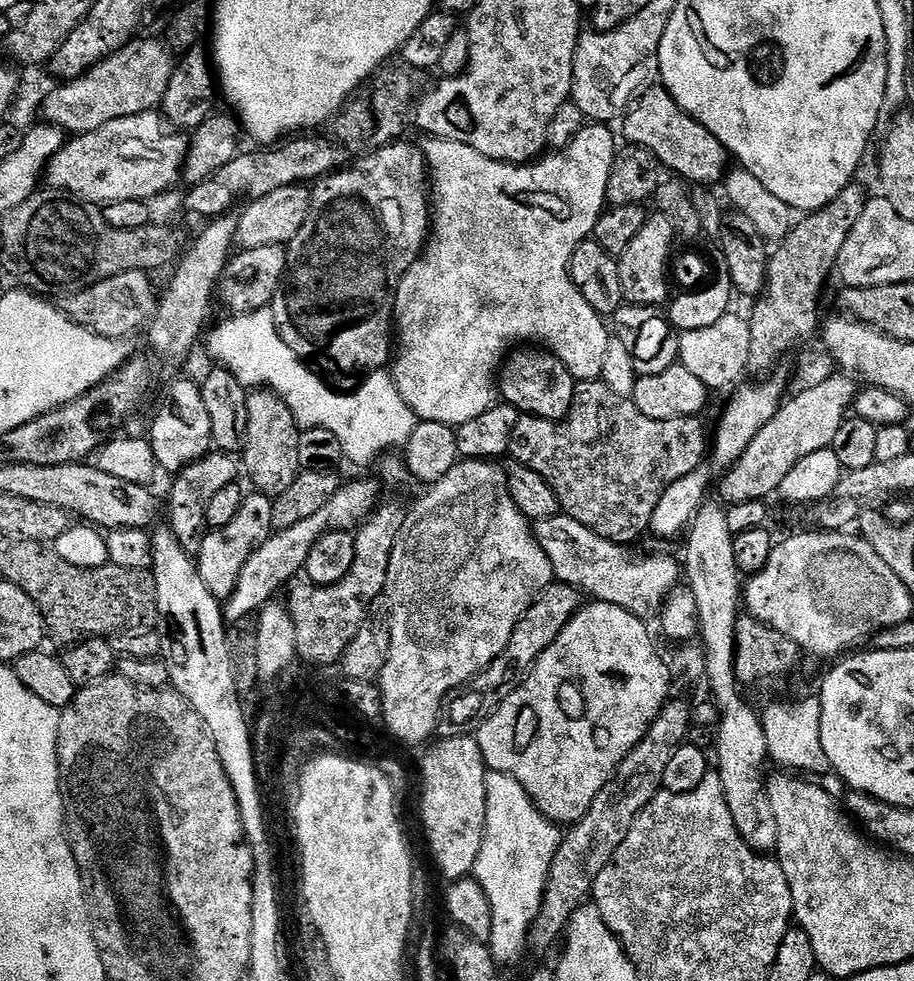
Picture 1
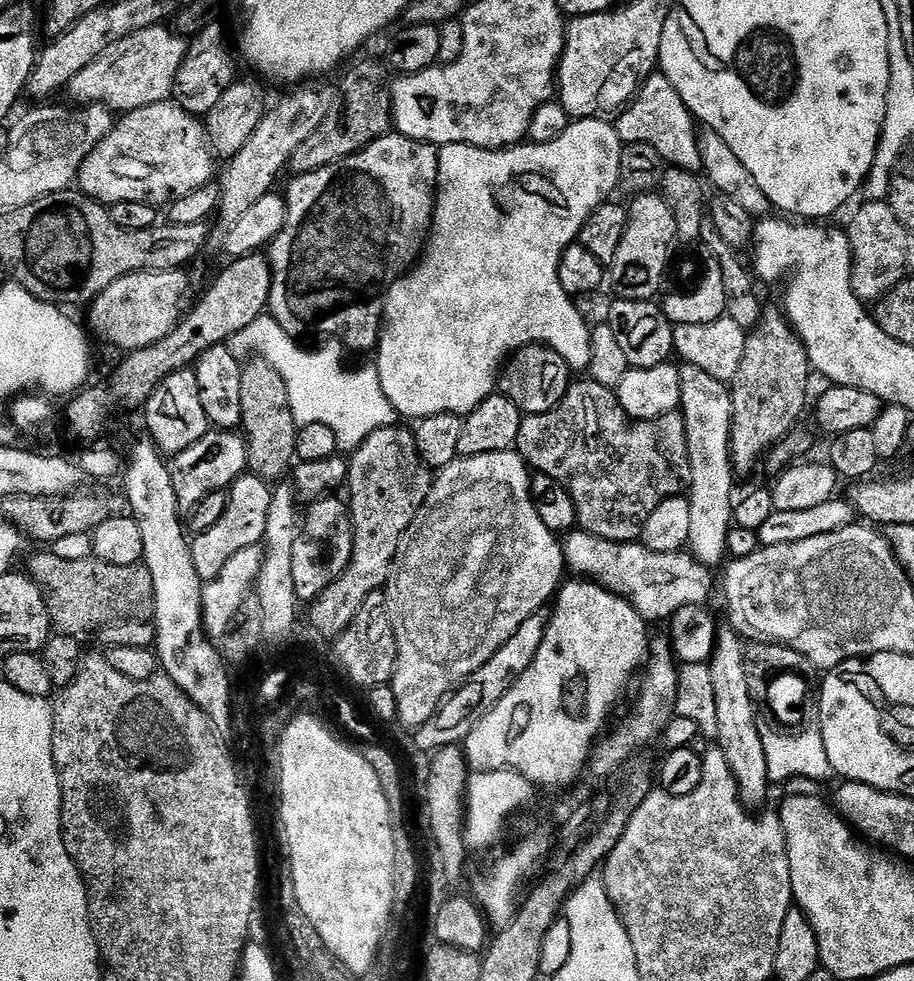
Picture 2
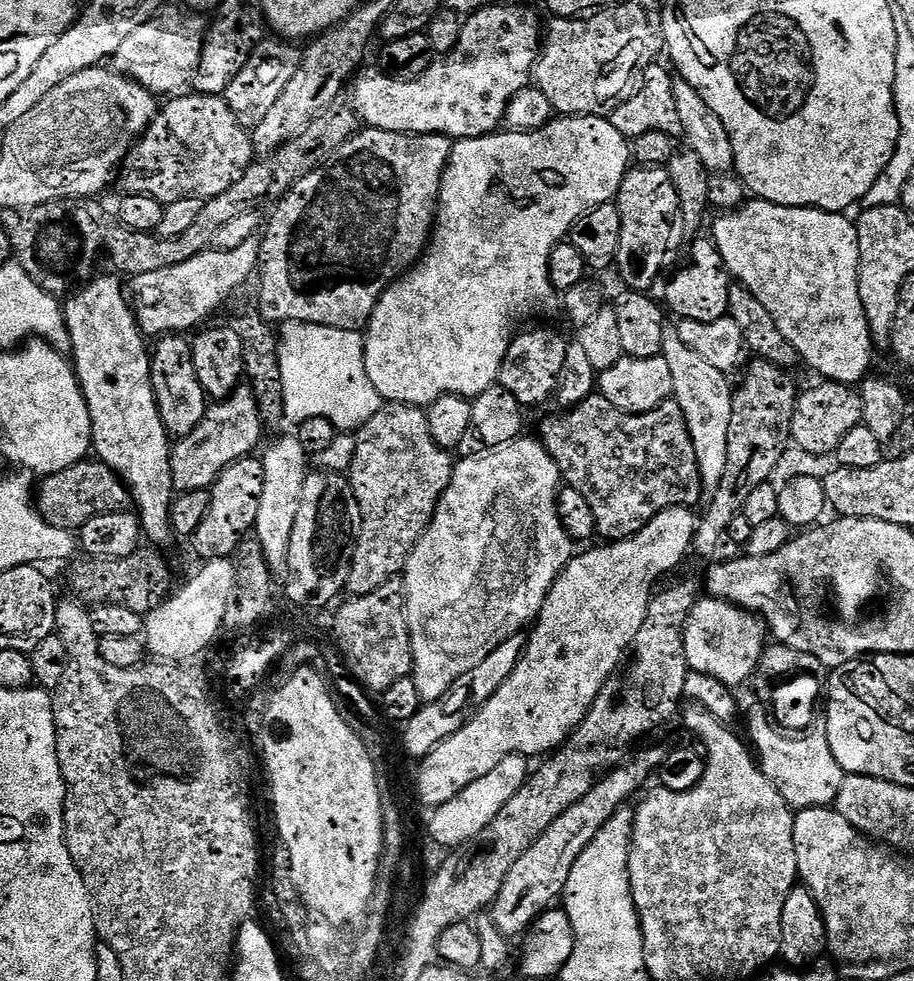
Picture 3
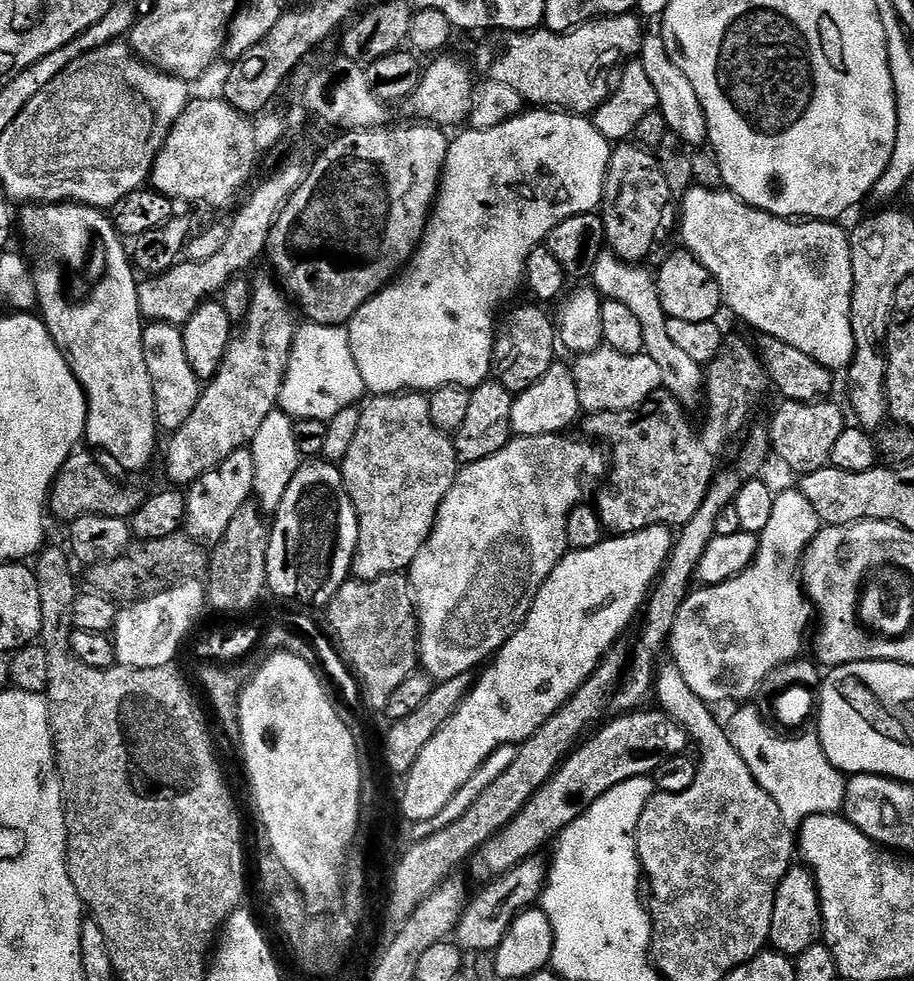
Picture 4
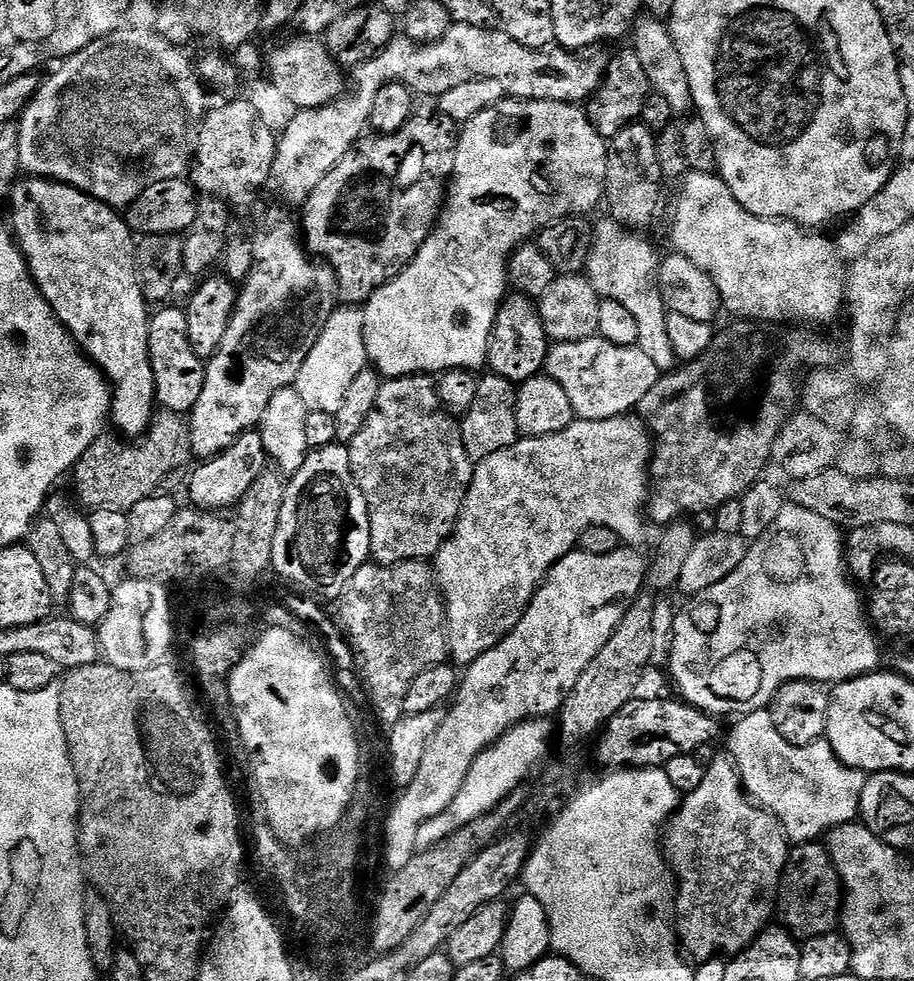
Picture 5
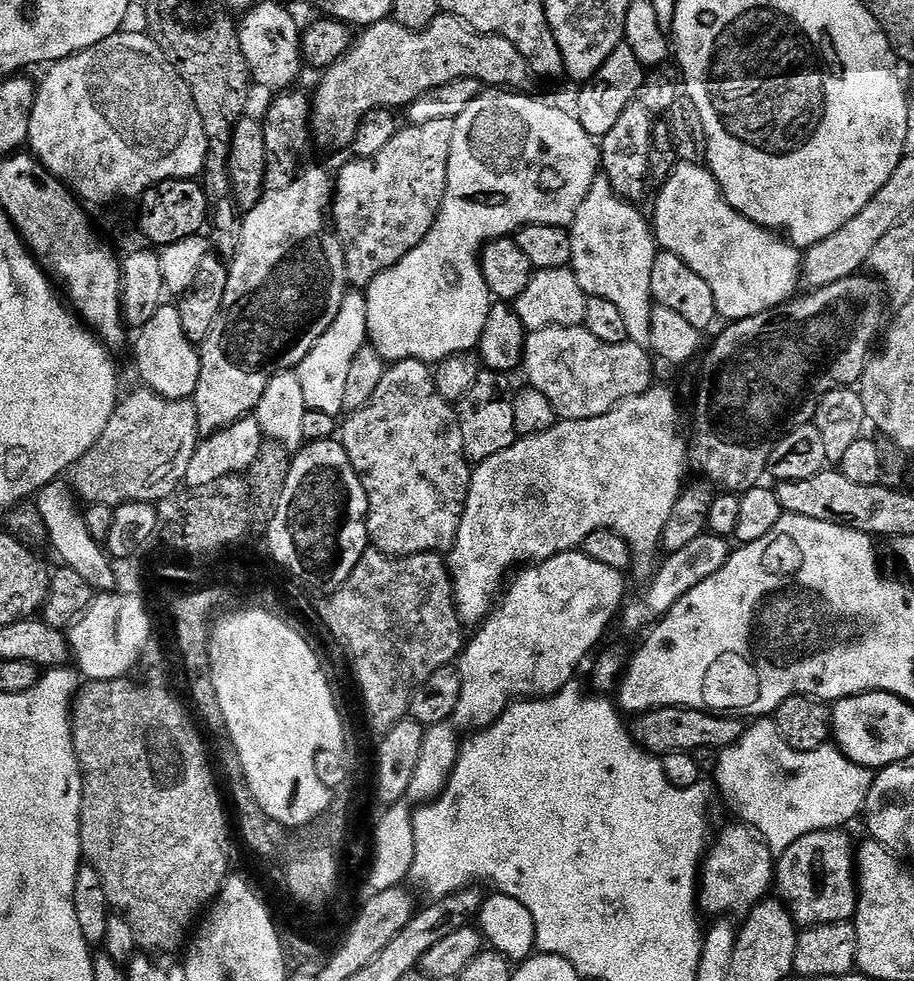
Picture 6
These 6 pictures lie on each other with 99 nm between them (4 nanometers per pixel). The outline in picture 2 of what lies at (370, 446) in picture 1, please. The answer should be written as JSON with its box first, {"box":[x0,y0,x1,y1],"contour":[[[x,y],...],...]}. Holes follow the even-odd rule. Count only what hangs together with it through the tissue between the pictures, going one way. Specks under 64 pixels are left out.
{"box":[230,315,398,450],"contour":[[[260,315],[250,326],[232,336],[230,347],[237,354],[264,356],[282,376],[289,392],[289,406],[297,425],[321,424],[330,426],[338,438],[340,448],[355,450],[371,432],[390,428],[398,417],[390,398],[382,394],[375,367],[348,368],[344,372],[345,349],[336,342],[324,342],[321,348],[307,352],[299,348],[297,337],[292,336],[271,315]]]}

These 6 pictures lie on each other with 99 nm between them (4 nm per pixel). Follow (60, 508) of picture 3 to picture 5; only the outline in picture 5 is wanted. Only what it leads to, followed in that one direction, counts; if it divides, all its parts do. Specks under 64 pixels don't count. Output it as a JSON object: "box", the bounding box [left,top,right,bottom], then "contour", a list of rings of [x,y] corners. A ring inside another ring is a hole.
{"box":[75,414,186,514],"contour":[[[160,414],[148,425],[146,435],[135,442],[104,439],[96,439],[75,466],[75,499],[88,510],[101,508],[127,514],[142,498],[161,495],[167,489],[168,479],[184,456],[186,428],[179,415]]]}

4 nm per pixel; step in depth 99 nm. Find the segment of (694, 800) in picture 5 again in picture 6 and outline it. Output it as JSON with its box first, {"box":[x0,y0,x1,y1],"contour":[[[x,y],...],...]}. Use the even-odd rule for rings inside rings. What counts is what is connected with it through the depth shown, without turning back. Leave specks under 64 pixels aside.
{"box":[698,822,774,918],"contour":[[[743,822],[735,823],[722,829],[720,837],[711,841],[702,861],[698,877],[698,908],[705,917],[724,918],[732,914],[728,912],[747,914],[769,895],[774,884],[774,853],[753,828]]]}

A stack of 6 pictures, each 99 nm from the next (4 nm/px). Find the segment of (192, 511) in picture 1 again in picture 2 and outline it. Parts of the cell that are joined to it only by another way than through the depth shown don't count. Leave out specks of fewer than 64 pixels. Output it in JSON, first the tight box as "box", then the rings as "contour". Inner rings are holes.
{"box":[170,430,248,510],"contour":[[[209,430],[194,446],[186,446],[186,450],[171,457],[170,467],[174,494],[181,509],[191,510],[206,494],[224,492],[232,487],[236,477],[248,472],[247,442],[236,430]]]}

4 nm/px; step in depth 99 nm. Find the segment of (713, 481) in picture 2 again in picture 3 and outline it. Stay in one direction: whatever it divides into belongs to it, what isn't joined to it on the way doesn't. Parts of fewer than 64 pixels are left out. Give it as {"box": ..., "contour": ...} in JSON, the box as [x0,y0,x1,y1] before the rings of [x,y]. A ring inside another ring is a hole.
{"box":[667,355,733,478],"contour":[[[685,355],[685,360],[667,361],[672,371],[672,396],[684,415],[684,425],[692,440],[696,471],[701,477],[719,478],[726,472],[726,438],[730,432],[733,389],[728,388],[729,377],[714,370],[697,356]]]}

